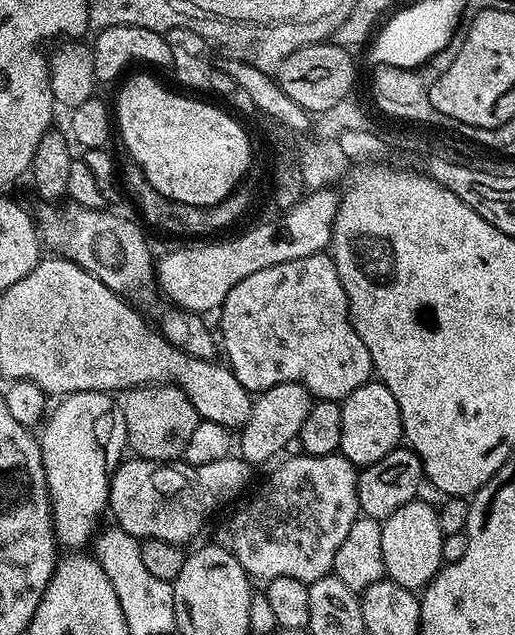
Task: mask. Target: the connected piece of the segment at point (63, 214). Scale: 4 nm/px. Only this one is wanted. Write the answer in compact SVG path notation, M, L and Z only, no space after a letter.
M42 203L36 209L36 224L38 226L39 238L51 254L66 257L76 262L84 271L88 271L100 283L104 283L114 293L119 295L131 295L142 297L156 285L156 257L150 254L150 245L146 242L141 231L130 221L122 217L113 217L106 213L105 208L85 209L73 203Z

